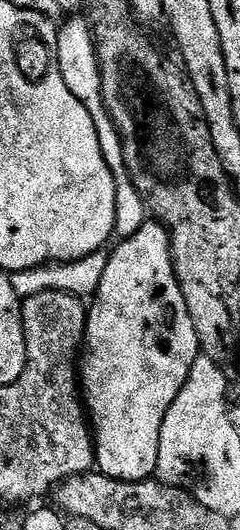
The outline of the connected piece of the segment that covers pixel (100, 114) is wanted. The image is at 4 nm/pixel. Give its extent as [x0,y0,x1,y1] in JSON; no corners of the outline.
[58,18,125,178]

